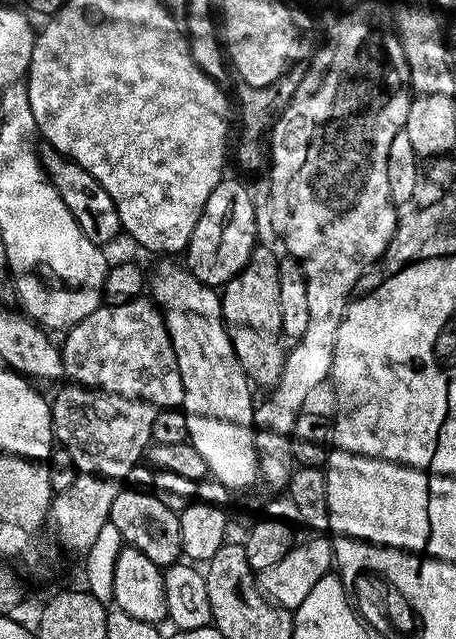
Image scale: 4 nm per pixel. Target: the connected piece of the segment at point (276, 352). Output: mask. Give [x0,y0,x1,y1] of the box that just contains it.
[219,250,286,390]

